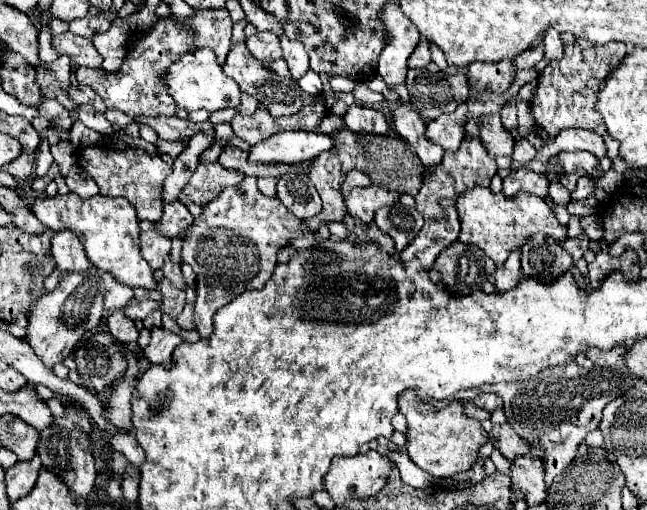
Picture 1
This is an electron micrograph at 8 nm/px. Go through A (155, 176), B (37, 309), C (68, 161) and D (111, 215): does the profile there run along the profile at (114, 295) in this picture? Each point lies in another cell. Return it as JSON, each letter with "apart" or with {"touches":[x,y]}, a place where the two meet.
{"A":"apart","B":{"touches":[103,293]},"C":"apart","D":{"touches":[116,280]}}

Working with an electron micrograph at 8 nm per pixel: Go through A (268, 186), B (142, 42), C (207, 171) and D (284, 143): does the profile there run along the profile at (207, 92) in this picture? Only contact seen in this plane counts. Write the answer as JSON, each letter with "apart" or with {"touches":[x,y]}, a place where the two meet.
{"A":"apart","B":{"touches":[163,81]},"C":"apart","D":"apart"}

